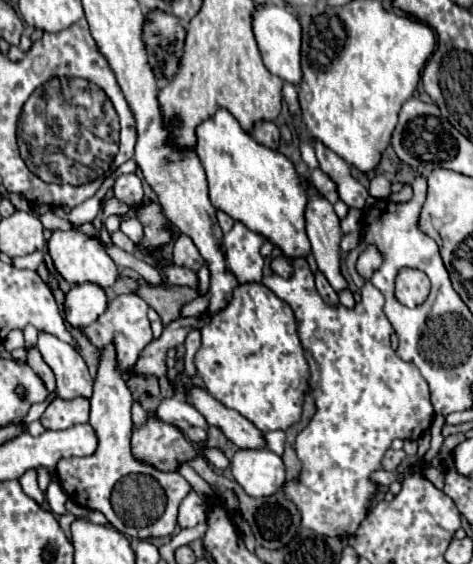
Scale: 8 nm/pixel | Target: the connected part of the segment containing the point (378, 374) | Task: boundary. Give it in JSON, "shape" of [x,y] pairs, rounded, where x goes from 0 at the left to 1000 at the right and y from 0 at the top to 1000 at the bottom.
{"shape":[[[647,459],[622,463],[617,491],[600,495],[592,488],[567,488],[554,495],[554,505],[605,534],[626,559],[634,605],[660,661],[660,700],[672,722],[651,757],[626,775],[626,803],[638,817],[634,849],[605,856],[600,874],[634,899],[638,931],[647,938],[693,952],[740,952],[778,910],[782,881],[795,871],[795,860],[782,853],[782,839],[808,828],[803,817],[825,796],[825,785],[833,778],[884,778],[909,757],[918,725],[905,700],[905,679],[871,644],[850,640],[825,615],[825,594],[833,583],[808,551],[812,523],[786,502],[765,509],[765,534],[759,520],[746,521],[751,535],[761,535],[748,548],[732,548],[723,541],[698,544],[681,534]]]}

